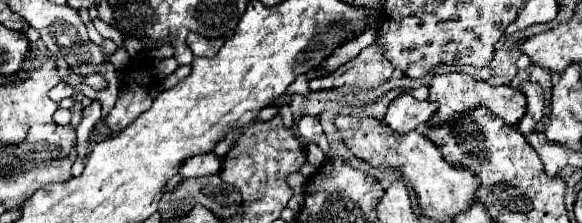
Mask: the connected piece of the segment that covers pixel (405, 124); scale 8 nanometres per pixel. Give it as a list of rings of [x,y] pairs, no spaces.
[[[404,92],[388,106],[384,122],[392,130],[406,134],[410,130],[416,130],[420,124],[428,122],[434,112],[436,112],[436,102],[416,100],[410,92]]]

